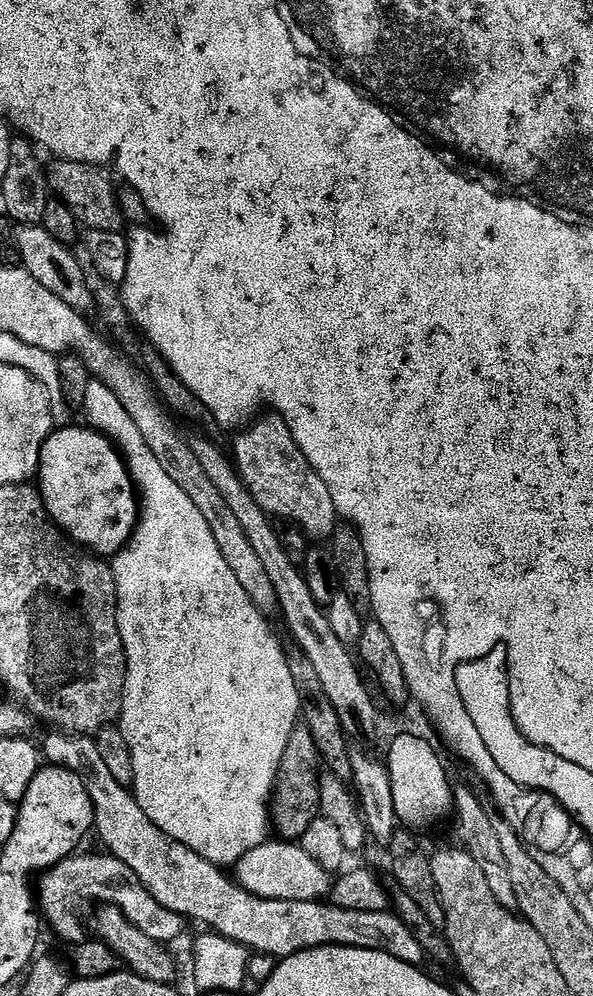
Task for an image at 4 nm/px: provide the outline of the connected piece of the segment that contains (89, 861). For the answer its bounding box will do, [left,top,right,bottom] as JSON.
[38,854,186,946]

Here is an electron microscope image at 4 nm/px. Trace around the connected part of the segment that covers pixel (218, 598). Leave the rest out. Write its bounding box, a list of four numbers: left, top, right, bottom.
[111,447,300,866]

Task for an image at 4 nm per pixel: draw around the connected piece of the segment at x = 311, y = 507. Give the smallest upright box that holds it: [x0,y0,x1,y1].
[230,414,338,541]

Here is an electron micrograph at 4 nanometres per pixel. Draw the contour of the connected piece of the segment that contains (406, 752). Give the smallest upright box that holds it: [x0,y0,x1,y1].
[386,732,454,829]

